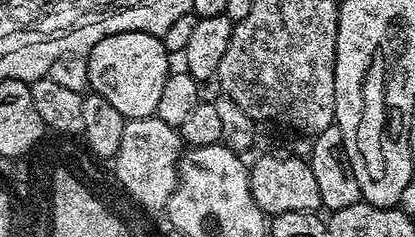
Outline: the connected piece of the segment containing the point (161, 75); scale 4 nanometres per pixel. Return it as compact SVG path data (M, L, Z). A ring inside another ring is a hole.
M138 31L108 35L88 51L87 58L89 61L89 85L92 94L104 97L112 107L119 109L119 113L123 113L125 119L156 115L159 96L163 94L163 81L167 81L171 70L171 64L169 64L171 53L165 47L162 36L139 33Z

